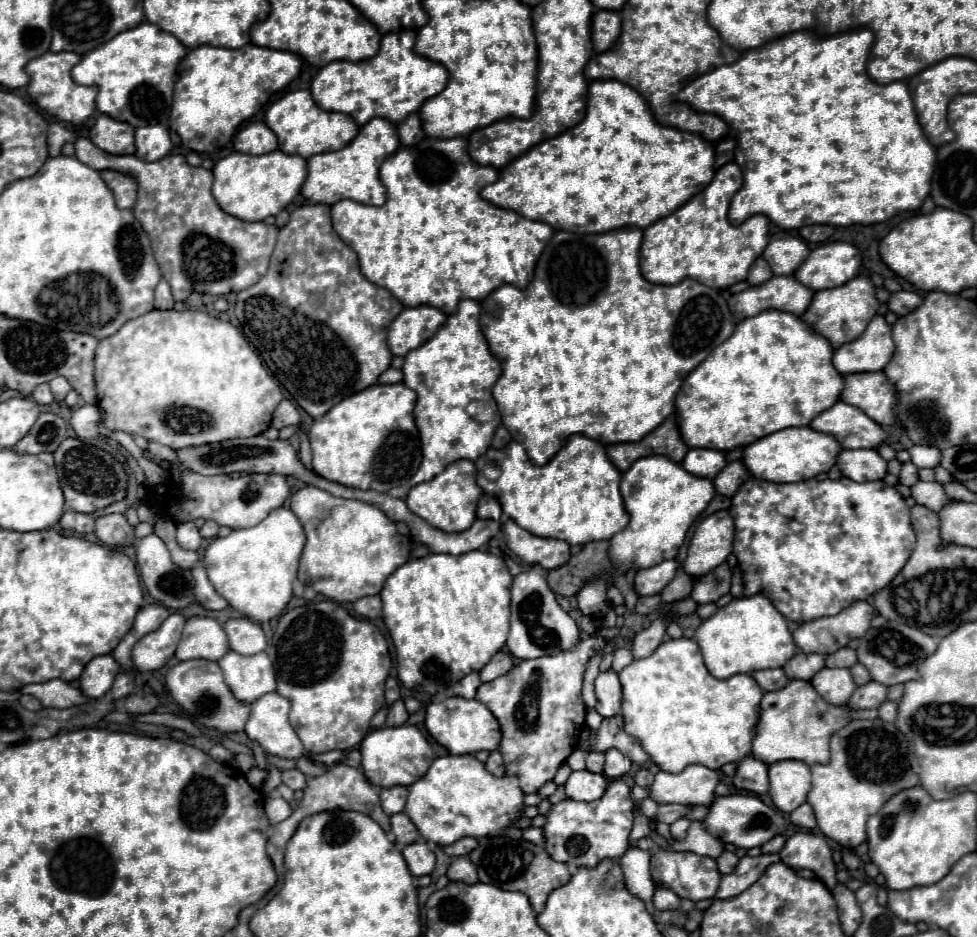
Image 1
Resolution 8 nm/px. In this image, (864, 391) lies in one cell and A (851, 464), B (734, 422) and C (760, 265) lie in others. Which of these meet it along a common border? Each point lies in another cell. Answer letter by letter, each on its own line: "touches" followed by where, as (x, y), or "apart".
A: apart
B: touches (843, 387)
C: apart

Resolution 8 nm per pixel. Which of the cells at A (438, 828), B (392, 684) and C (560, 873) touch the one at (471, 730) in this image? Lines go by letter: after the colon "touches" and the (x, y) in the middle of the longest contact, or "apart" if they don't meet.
A: touches (460, 754)
B: apart
C: apart

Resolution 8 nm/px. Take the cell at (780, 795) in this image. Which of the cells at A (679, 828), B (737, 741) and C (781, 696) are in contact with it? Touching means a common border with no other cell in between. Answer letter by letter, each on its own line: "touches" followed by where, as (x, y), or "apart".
A: apart
B: apart
C: touches (790, 759)

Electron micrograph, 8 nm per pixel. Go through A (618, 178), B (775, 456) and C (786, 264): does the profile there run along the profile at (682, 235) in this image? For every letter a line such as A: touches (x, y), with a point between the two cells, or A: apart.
A: touches (684, 202)
B: apart
C: touches (765, 245)

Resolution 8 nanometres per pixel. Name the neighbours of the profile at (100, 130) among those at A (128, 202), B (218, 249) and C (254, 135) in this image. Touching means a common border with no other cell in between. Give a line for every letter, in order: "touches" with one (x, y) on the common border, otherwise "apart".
A: apart
B: touches (104, 150)
C: apart

